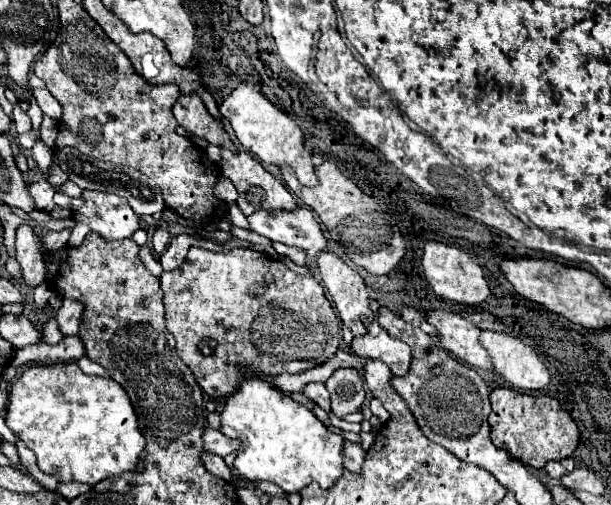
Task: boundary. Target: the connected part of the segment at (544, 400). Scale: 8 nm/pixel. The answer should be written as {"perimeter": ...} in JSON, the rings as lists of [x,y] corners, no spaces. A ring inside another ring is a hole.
{"perimeter":[[[495,388],[489,396],[493,414],[489,416],[491,440],[497,448],[507,450],[515,460],[543,468],[549,460],[563,460],[573,454],[579,444],[579,430],[567,410],[555,398],[521,394],[511,388]]]}

